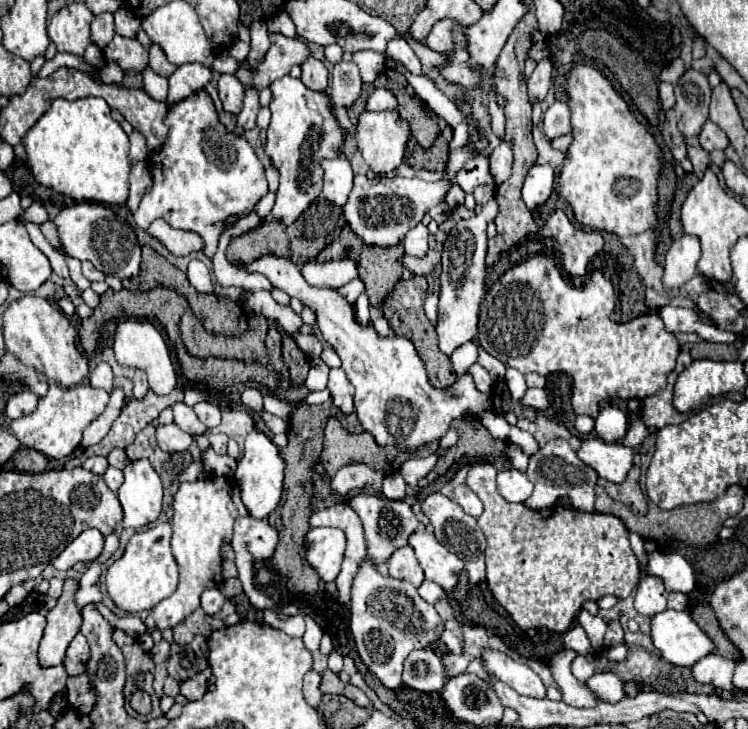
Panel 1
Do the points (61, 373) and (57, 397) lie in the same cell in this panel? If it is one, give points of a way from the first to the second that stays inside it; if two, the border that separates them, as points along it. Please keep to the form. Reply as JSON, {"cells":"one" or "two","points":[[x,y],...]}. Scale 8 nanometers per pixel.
{"cells":"two","points":[[48,382],[58,383],[59,385],[62,385],[64,388],[74,388],[74,386],[78,386],[78,384],[84,383]]}

